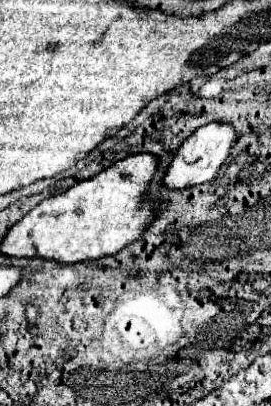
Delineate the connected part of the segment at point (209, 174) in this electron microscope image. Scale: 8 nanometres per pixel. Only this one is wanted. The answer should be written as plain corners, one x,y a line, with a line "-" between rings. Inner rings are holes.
211,121
203,127
199,127
191,137
187,137
183,141
183,145
179,147
177,155
173,157
171,165
165,171
163,183
171,189
185,189
191,185
199,185
199,183
209,183
215,179
217,171
221,169
221,165
225,163
225,159
229,157
233,145
237,141
237,131
233,129
231,123
225,121

